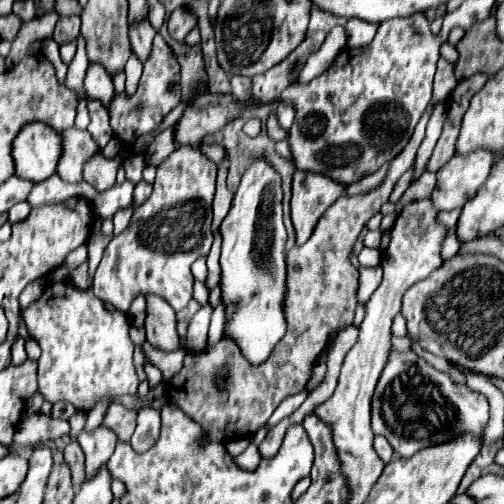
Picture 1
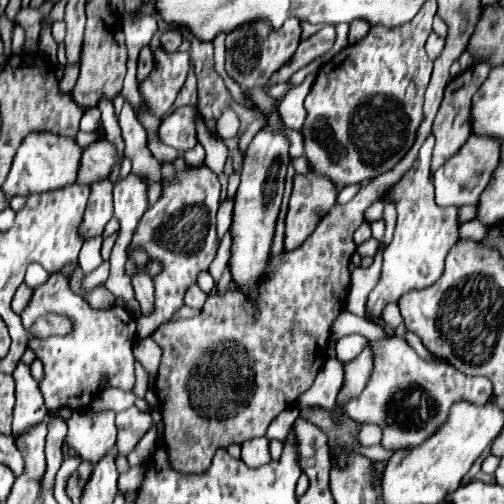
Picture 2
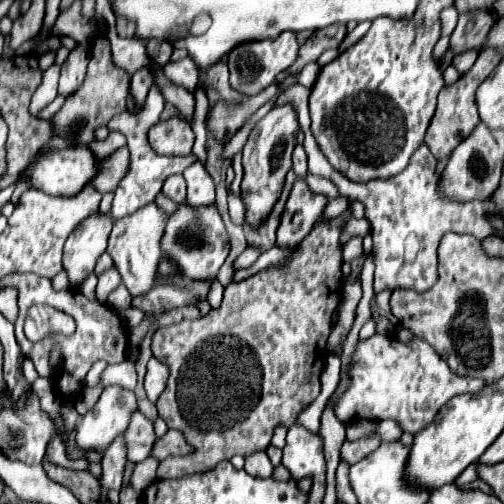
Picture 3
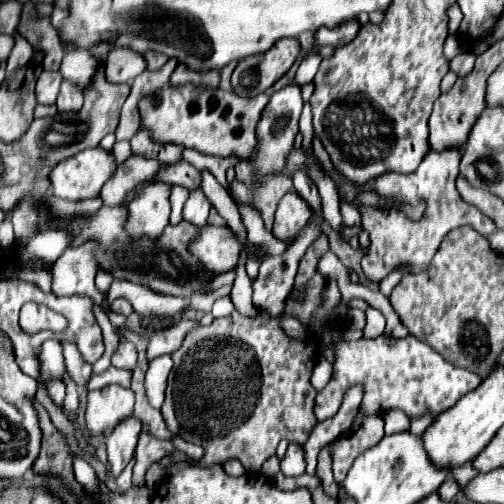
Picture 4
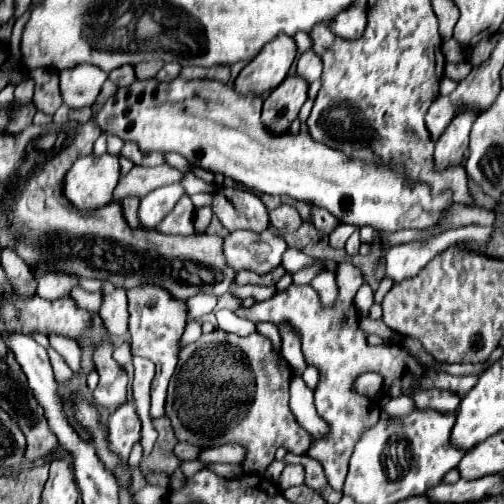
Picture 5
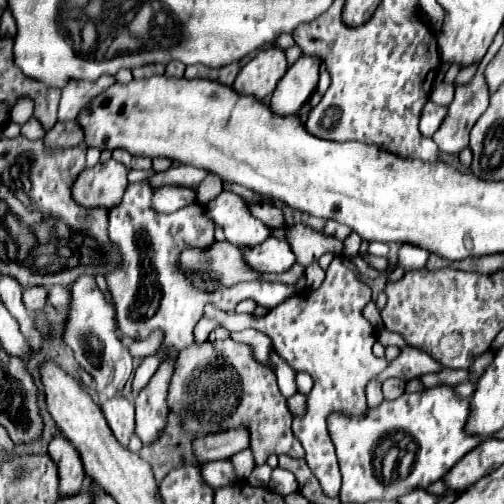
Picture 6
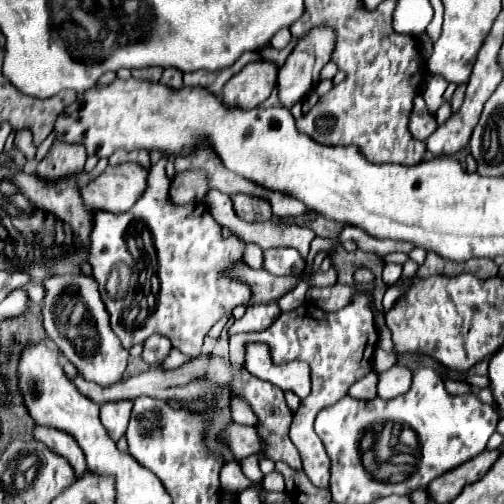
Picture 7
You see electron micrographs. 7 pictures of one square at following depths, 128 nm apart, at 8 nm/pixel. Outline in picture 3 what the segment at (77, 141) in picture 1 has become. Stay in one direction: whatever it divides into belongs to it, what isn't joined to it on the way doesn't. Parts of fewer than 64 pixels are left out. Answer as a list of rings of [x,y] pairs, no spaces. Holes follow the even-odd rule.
[[[126,146],[116,150],[108,158],[98,160],[98,172],[92,178],[92,186],[102,194],[112,192],[116,184],[122,180],[124,172],[128,172],[128,160],[130,160],[130,154]]]

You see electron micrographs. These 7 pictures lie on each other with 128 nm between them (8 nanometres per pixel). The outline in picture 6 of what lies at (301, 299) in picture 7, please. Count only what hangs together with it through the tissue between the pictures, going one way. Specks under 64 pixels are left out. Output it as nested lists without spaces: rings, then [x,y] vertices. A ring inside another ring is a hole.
[[[147,182],[130,184],[128,190],[124,192],[124,196],[122,196],[122,202],[110,210],[108,232],[110,232],[110,240],[114,244],[120,244],[120,250],[124,252],[124,268],[122,268],[122,272],[116,272],[118,278],[106,276],[106,280],[108,280],[108,288],[110,288],[110,292],[114,296],[114,302],[116,302],[118,326],[126,336],[130,336],[130,338],[148,338],[154,330],[162,330],[162,334],[164,334],[162,350],[182,352],[184,348],[188,348],[194,342],[192,330],[194,330],[196,322],[202,318],[202,306],[206,302],[214,302],[218,308],[228,312],[228,310],[234,310],[240,300],[252,298],[260,306],[272,308],[272,306],[280,304],[280,300],[286,300],[288,296],[296,293],[294,285],[261,280],[238,283],[232,288],[222,288],[222,290],[216,290],[212,294],[194,290],[192,284],[188,284],[188,280],[184,278],[184,274],[178,272],[176,256],[178,256],[180,250],[184,250],[188,246],[206,246],[206,244],[214,242],[212,218],[204,212],[204,206],[200,206],[200,204],[190,204],[190,206],[174,212],[174,214],[158,214],[151,205],[152,194],[153,190]]]

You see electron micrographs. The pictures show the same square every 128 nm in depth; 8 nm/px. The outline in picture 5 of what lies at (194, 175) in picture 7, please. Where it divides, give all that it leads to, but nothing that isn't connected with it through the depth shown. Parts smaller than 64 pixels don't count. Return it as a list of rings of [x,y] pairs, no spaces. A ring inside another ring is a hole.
[[[180,184],[162,186],[162,188],[156,188],[150,194],[146,194],[138,206],[138,218],[140,218],[142,226],[146,226],[146,228],[158,226],[168,216],[168,212],[174,208],[176,200],[182,194],[184,194],[184,188],[180,188]]]

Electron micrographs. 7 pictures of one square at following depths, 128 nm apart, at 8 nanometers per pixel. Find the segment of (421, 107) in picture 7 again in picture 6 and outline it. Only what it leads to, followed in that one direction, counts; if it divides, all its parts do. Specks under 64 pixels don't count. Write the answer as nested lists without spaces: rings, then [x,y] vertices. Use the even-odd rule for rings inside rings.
[[[428,102],[424,106],[422,118],[420,118],[420,132],[422,132],[422,136],[432,136],[440,128],[446,112],[448,112],[448,106],[440,106],[440,104]]]

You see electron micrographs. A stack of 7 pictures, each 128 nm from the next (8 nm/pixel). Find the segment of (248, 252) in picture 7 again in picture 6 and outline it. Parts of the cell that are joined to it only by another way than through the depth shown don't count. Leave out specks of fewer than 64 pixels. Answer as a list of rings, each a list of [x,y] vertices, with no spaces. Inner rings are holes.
[[[222,190],[212,202],[208,202],[206,212],[212,216],[212,220],[214,216],[222,218],[222,222],[216,224],[222,226],[226,240],[238,248],[260,244],[270,236],[268,226],[254,218],[248,202],[234,192]]]

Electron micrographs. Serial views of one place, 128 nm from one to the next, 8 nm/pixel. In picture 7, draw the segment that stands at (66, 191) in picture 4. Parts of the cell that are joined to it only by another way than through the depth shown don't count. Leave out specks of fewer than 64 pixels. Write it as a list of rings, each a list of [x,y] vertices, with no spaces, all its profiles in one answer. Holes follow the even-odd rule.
[[[138,164],[108,166],[98,178],[80,188],[82,202],[92,210],[126,212],[140,198],[148,170]]]

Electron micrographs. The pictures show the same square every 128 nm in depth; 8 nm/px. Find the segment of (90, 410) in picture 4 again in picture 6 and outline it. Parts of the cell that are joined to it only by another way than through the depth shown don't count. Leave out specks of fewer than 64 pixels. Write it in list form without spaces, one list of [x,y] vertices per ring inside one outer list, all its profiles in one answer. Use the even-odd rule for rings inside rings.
[[[82,276],[72,284],[72,306],[64,332],[66,344],[74,350],[78,364],[92,374],[100,398],[112,398],[122,392],[132,374],[132,356],[114,332],[114,310],[98,290],[92,276]]]

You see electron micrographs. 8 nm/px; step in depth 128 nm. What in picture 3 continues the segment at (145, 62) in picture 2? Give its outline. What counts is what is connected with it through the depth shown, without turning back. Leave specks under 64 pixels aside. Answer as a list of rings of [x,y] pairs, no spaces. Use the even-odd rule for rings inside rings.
[[[144,66],[140,70],[136,70],[130,78],[130,90],[134,94],[136,100],[140,100],[140,104],[146,100],[146,94],[148,94],[148,88],[152,84],[152,76],[150,76],[150,70]]]

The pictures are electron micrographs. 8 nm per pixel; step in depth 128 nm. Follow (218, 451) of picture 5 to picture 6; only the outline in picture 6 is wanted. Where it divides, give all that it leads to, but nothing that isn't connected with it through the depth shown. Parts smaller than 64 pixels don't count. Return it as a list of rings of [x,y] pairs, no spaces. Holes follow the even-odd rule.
[[[244,448],[240,450],[236,456],[230,458],[234,470],[238,472],[238,478],[248,478],[250,472],[254,470],[254,458],[252,458],[252,450],[250,448]]]

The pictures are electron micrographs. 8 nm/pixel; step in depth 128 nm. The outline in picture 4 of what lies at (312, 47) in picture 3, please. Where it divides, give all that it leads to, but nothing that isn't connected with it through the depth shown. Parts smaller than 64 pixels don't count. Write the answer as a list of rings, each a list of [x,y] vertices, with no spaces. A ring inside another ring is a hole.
[[[348,20],[348,24],[340,24],[340,28],[320,28],[320,32],[314,34],[314,44],[316,48],[320,46],[342,48],[356,36],[358,30],[360,30],[358,20]]]

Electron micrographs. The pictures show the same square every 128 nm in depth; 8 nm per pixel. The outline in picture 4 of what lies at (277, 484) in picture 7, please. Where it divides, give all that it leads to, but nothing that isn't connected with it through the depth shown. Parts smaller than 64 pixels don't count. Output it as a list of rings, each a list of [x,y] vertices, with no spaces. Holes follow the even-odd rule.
[[[290,442],[288,450],[282,458],[282,468],[280,468],[286,476],[300,476],[306,470],[306,458],[304,458],[304,446],[298,442]]]

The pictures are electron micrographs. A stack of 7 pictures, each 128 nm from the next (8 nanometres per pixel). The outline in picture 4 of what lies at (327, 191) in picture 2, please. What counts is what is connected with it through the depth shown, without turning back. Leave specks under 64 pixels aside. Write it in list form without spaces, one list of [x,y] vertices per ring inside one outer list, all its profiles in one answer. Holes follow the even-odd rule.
[[[288,192],[276,210],[276,222],[272,234],[282,240],[290,242],[294,236],[300,234],[300,230],[308,224],[312,218],[312,208],[308,208],[308,202],[298,196],[298,192]]]

